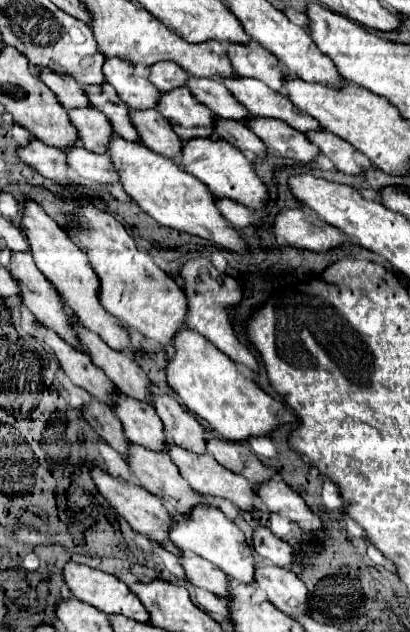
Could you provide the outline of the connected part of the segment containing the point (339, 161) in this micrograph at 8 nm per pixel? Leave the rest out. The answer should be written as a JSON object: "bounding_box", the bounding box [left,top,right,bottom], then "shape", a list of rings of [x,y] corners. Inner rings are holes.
{"bounding_box":[304,130,362,174],"shape":[[[328,130],[304,132],[304,136],[308,136],[308,140],[312,140],[312,144],[316,144],[320,148],[320,152],[326,154],[340,172],[346,172],[346,174],[362,172],[362,166],[352,158],[352,144],[348,144],[346,140],[338,138],[336,134],[328,132]]]}

